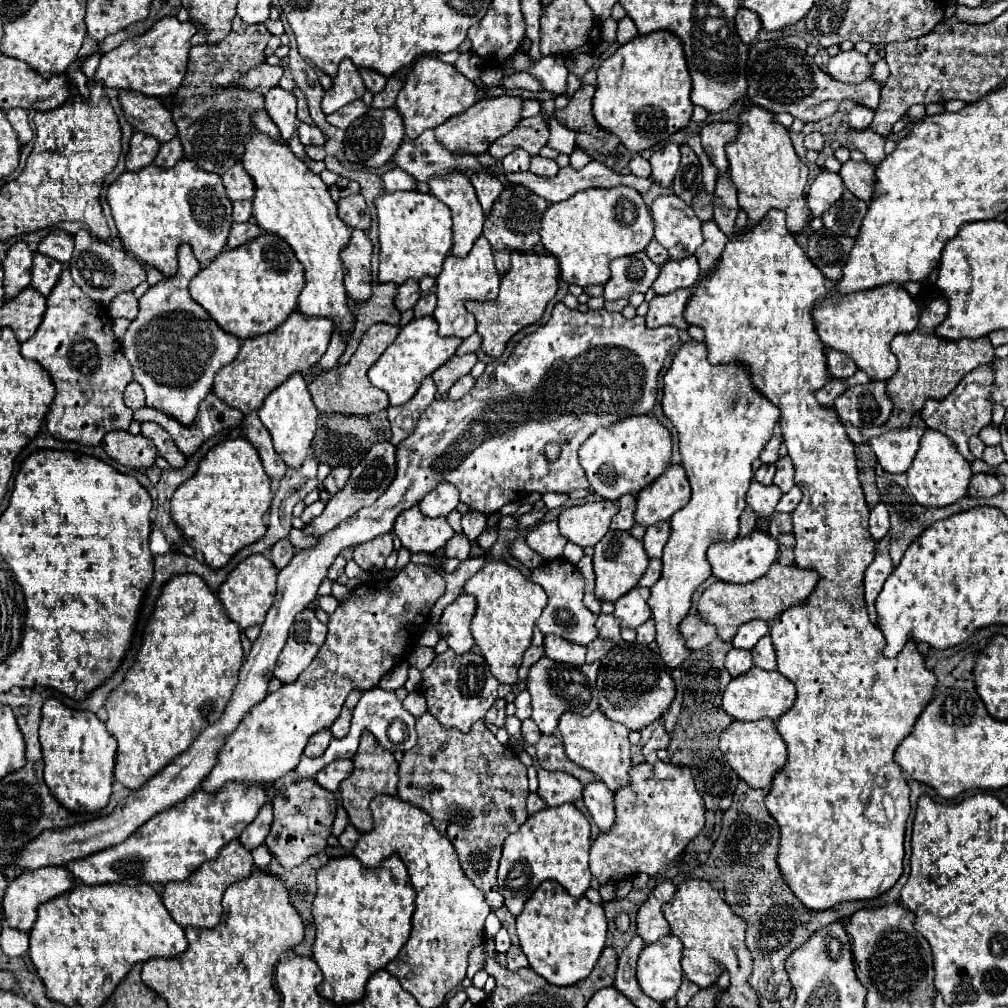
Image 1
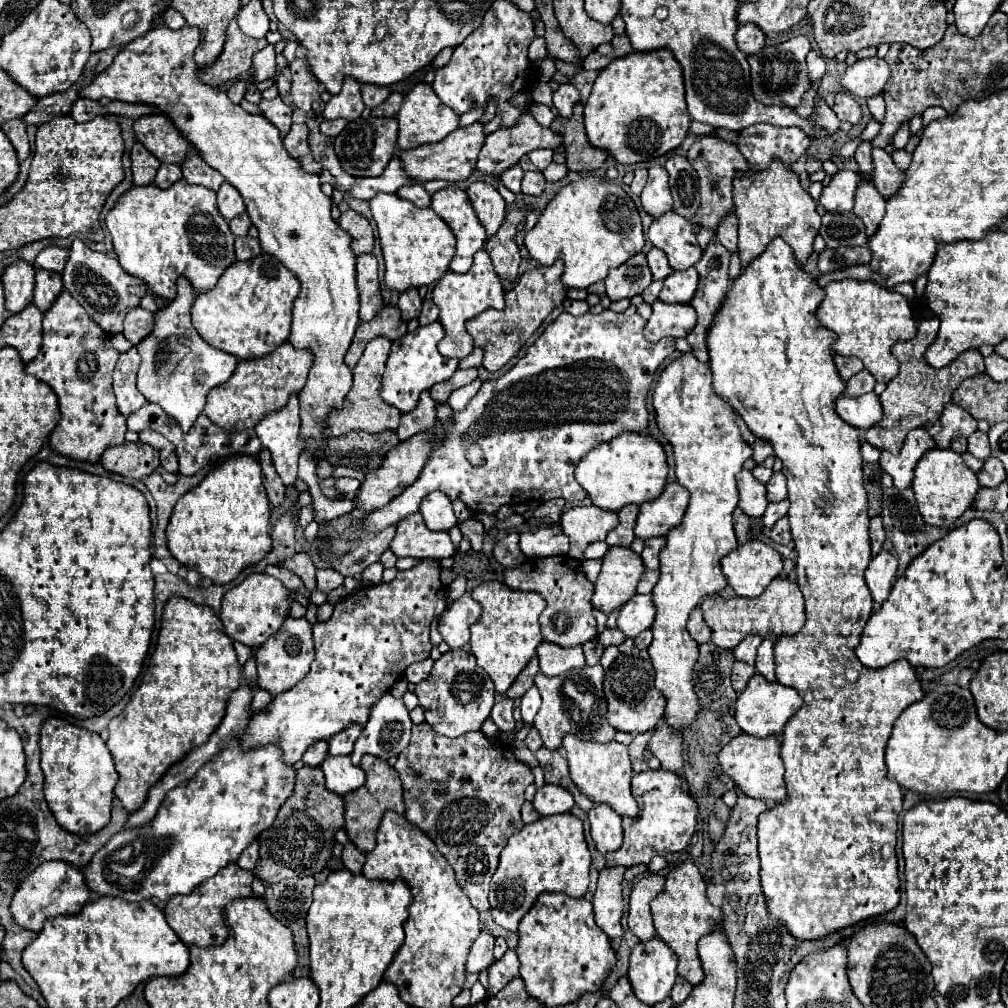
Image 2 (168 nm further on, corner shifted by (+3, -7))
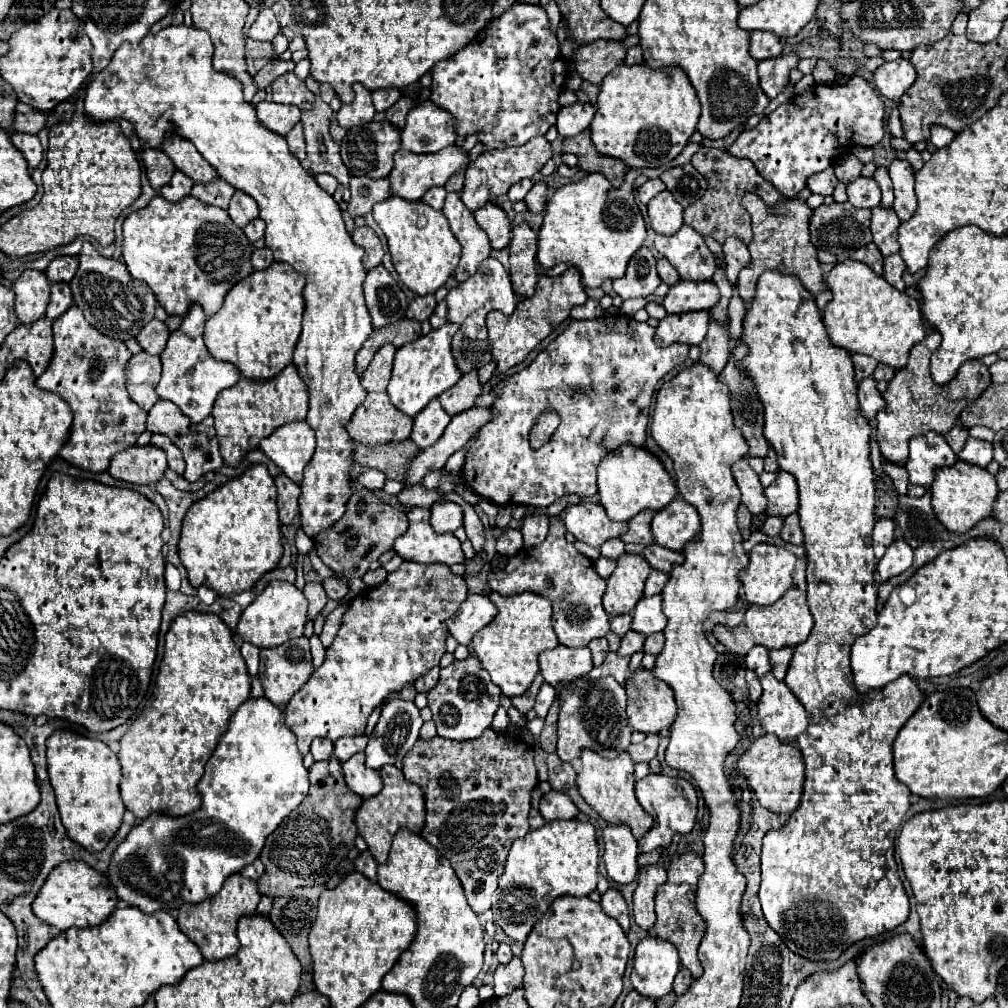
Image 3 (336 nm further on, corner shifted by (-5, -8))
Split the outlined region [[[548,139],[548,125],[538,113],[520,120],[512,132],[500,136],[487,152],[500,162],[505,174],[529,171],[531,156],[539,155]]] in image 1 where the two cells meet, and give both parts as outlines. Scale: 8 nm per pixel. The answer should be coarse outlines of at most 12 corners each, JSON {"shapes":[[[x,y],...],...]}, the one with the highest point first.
{"shapes":[[[541,114],[523,118],[487,151],[502,161],[517,149],[539,155],[549,141]],[[517,149],[502,158],[505,174],[529,171],[531,154]]]}

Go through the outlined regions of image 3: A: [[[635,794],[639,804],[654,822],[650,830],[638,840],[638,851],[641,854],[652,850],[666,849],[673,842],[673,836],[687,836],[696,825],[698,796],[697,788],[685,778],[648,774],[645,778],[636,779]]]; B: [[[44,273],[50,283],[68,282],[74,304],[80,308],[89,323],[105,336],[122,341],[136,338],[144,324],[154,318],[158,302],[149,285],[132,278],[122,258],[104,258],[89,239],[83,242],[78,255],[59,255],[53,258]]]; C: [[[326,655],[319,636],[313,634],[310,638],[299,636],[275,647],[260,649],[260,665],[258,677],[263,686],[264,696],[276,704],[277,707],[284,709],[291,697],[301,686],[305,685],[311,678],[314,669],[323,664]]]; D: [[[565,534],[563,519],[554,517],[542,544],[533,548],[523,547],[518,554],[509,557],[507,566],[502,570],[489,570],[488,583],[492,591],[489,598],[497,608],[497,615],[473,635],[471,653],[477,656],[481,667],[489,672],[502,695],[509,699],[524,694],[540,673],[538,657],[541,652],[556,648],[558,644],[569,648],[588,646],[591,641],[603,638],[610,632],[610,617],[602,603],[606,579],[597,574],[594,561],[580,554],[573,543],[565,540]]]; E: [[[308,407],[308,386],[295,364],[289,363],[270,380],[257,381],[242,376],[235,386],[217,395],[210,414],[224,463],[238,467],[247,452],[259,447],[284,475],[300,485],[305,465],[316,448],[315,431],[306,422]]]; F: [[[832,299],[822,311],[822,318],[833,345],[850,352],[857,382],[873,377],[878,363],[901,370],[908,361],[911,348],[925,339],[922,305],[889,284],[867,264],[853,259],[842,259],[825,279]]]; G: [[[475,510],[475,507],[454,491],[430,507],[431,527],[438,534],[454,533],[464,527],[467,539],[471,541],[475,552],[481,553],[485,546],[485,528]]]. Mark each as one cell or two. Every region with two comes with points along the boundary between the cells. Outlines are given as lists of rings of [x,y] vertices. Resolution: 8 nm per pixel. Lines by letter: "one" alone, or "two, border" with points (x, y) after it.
A: one
B: two, border (78, 255), (78, 265), (68, 282)
C: two, border (309, 638), (309, 649), (314, 668)
D: two, border (492, 591), (509, 595), (526, 590), (544, 595), (551, 602), (551, 626), (559, 643)
E: two, border (305, 419), (288, 421), (282, 426), (277, 427), (258, 446)
F: two, border (850, 354), (853, 352), (868, 354), (877, 363)
G: two, border (445, 499), (454, 500), (459, 504), (463, 512), (463, 526)

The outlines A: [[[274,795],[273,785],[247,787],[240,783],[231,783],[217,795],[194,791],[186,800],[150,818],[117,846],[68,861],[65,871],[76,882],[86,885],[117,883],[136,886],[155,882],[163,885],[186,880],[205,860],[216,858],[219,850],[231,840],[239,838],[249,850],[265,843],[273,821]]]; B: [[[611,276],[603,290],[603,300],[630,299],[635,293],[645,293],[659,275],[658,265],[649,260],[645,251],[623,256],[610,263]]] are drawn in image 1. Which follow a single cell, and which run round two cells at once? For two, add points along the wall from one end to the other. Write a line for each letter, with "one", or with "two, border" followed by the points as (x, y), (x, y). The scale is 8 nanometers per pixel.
A: two, border (267, 787), (266, 798), (263, 804), (257, 810), (256, 815), (243, 828), (239, 837)
B: one

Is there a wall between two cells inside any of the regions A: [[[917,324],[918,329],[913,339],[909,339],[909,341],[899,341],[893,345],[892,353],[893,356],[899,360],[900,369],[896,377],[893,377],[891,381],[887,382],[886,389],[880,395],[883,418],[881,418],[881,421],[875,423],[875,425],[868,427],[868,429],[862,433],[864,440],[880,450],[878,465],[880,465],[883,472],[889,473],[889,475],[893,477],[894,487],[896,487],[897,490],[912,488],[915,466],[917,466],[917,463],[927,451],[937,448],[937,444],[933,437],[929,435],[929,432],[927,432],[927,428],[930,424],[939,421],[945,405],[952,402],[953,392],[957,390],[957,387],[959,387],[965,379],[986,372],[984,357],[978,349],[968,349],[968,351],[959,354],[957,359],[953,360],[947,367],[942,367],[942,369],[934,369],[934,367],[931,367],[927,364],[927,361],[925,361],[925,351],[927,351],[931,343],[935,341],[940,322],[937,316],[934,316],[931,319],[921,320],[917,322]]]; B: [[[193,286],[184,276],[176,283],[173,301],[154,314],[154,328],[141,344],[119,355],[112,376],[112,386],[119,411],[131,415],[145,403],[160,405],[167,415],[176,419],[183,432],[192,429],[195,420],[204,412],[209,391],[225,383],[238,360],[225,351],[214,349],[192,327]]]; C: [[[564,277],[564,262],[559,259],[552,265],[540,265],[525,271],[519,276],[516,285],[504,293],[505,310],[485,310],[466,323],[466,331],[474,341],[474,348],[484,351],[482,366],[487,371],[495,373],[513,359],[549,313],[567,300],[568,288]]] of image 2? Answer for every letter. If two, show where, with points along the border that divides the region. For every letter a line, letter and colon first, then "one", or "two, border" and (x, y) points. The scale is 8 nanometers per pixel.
A: two, border (926, 428), (913, 428), (902, 440), (898, 453), (884, 449), (880, 451)
B: two, border (136, 346), (140, 363), (136, 372), (135, 386), (148, 401)
C: one

